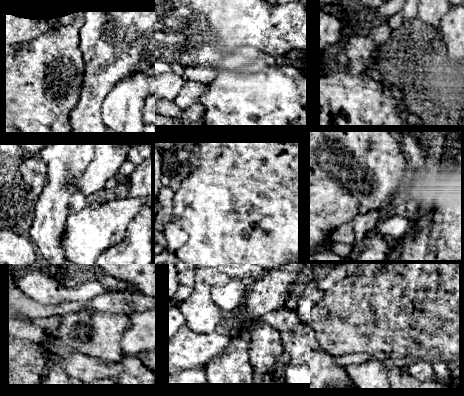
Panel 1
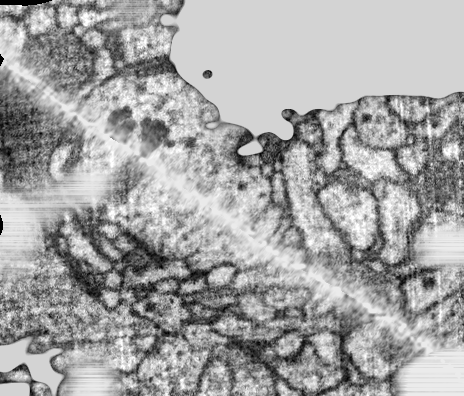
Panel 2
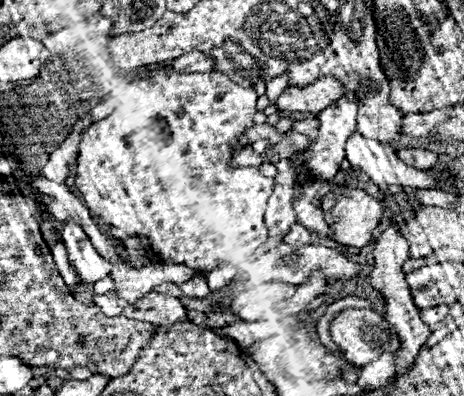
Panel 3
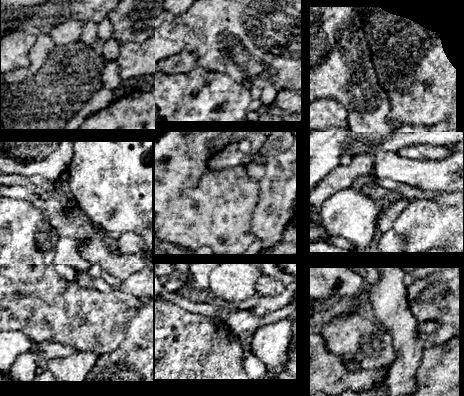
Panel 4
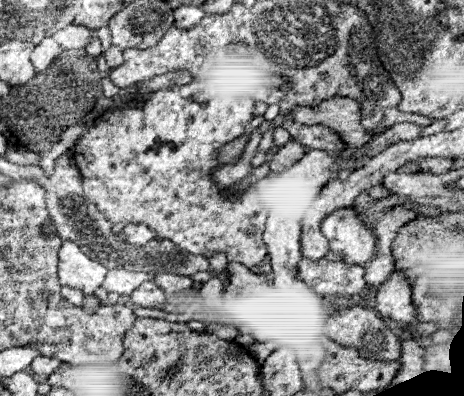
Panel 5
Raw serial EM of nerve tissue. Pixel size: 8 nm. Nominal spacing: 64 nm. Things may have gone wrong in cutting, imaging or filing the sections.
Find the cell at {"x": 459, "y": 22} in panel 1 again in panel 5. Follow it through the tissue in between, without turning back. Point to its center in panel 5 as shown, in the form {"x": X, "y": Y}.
{"x": 12, "y": 61}

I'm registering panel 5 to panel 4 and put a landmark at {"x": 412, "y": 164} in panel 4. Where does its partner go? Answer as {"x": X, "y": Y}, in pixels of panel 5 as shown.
{"x": 414, "y": 177}

